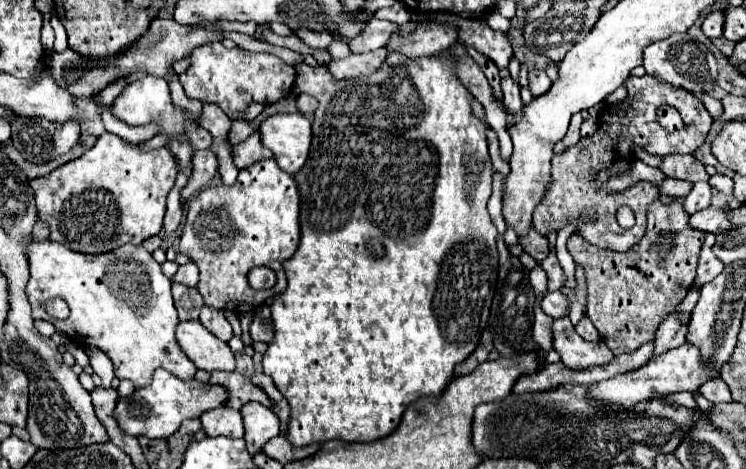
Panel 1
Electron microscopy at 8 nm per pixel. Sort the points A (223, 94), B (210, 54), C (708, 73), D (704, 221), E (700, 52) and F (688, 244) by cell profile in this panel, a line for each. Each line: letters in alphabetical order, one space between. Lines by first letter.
A B
C E
D
F

